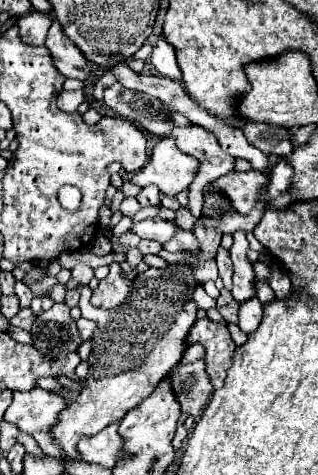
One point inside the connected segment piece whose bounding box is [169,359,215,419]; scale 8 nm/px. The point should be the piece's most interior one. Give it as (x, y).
(193, 389)

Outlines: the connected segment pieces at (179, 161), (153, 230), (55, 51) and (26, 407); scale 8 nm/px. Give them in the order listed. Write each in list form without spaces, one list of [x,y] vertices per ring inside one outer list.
[[[165,137],[153,147],[149,163],[141,171],[127,175],[127,179],[139,187],[155,183],[161,193],[175,197],[191,185],[197,171],[199,159],[183,153],[173,137]]]
[[[153,217],[153,219],[133,223],[131,231],[135,235],[139,235],[141,239],[155,239],[155,241],[167,243],[169,239],[173,239],[173,235],[179,231],[179,227],[175,221],[165,221],[161,217]]]
[[[53,19],[53,25],[47,33],[47,49],[53,55],[55,67],[65,75],[73,79],[87,79],[89,77],[89,63],[85,55],[73,45],[73,41],[63,33],[57,19]]]
[[[41,387],[33,391],[13,391],[13,403],[7,409],[7,421],[19,427],[21,431],[29,433],[43,453],[59,455],[59,447],[51,443],[49,429],[55,425],[59,411],[67,407],[65,399],[57,393],[49,393]]]

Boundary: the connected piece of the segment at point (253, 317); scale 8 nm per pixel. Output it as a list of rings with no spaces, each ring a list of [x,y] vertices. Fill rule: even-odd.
[[[251,297],[251,299],[245,299],[241,303],[237,325],[241,327],[241,331],[249,333],[249,331],[255,331],[261,317],[263,317],[263,303],[257,297]]]

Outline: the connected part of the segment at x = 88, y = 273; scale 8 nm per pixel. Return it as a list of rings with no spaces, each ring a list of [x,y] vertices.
[[[79,263],[79,265],[75,265],[75,267],[71,269],[71,277],[73,277],[73,279],[77,279],[79,283],[87,285],[87,283],[93,279],[93,269],[91,269],[89,265]]]

